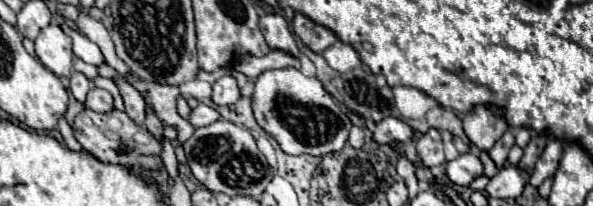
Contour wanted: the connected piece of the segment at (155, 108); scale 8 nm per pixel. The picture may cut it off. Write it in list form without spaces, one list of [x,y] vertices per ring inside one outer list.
[[[128,72],[124,78],[146,98],[146,104],[162,120],[162,124],[176,128],[178,144],[184,144],[186,140],[190,140],[190,136],[194,134],[194,128],[176,110],[176,100],[180,96],[180,88],[178,86],[146,82],[146,80],[138,78],[134,72]]]

